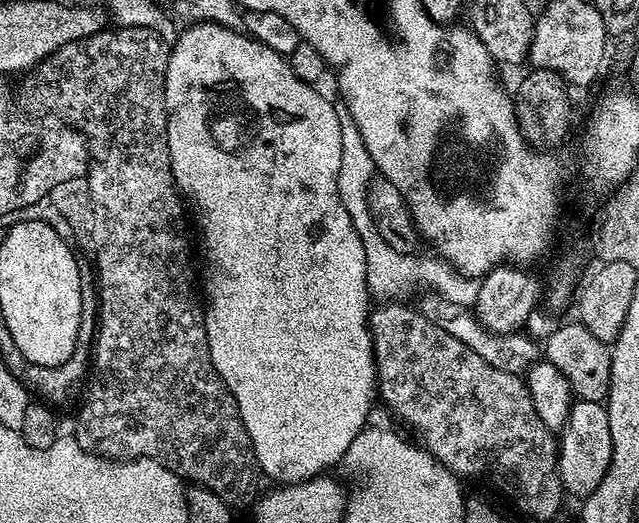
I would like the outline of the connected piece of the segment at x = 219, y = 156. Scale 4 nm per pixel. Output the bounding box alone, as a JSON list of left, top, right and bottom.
[165,22,376,484]

